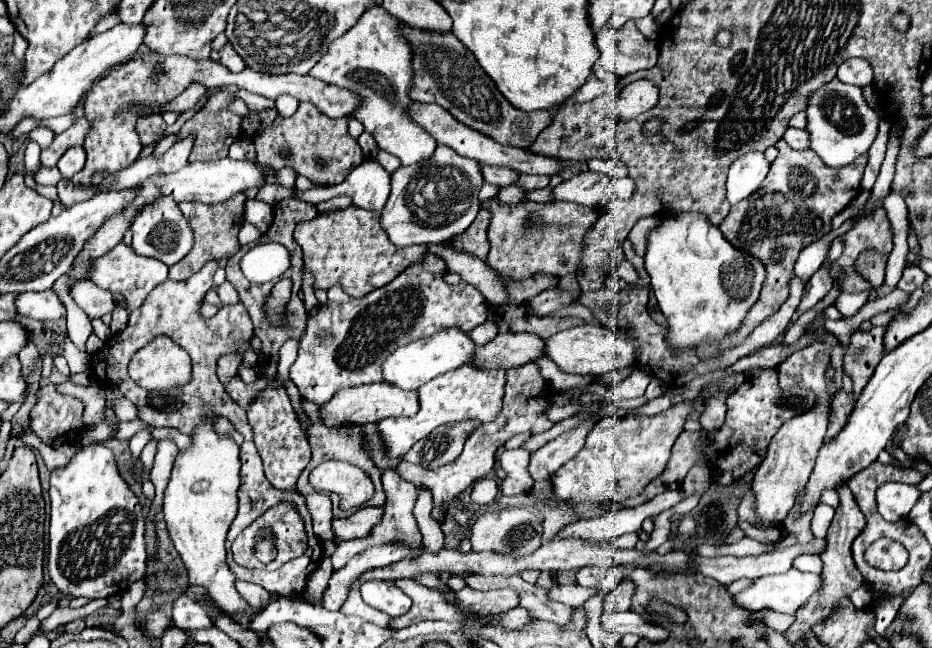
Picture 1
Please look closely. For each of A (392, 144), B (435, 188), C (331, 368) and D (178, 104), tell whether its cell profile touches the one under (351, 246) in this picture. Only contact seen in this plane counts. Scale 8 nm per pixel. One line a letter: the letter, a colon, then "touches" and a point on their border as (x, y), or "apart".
A: apart
B: touches (389, 237)
C: touches (380, 286)
D: apart

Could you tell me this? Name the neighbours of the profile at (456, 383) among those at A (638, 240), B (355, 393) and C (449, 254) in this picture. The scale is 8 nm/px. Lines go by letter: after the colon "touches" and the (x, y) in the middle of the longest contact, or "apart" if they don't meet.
A: apart
B: touches (404, 416)
C: apart

